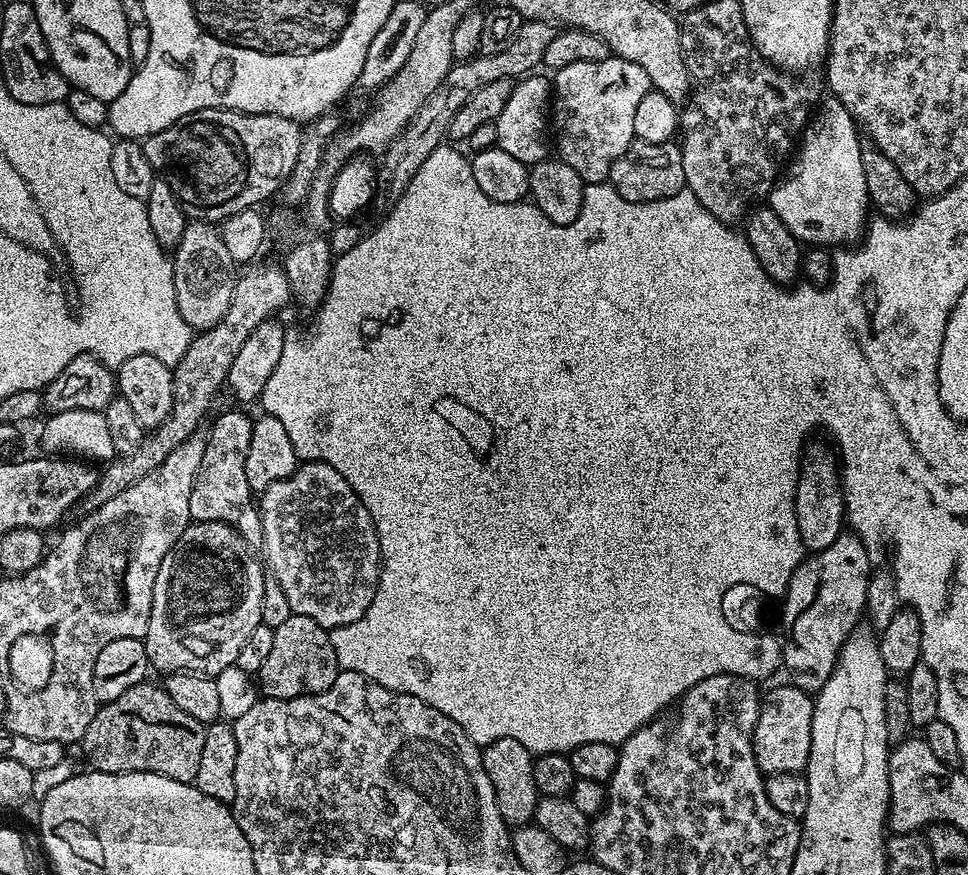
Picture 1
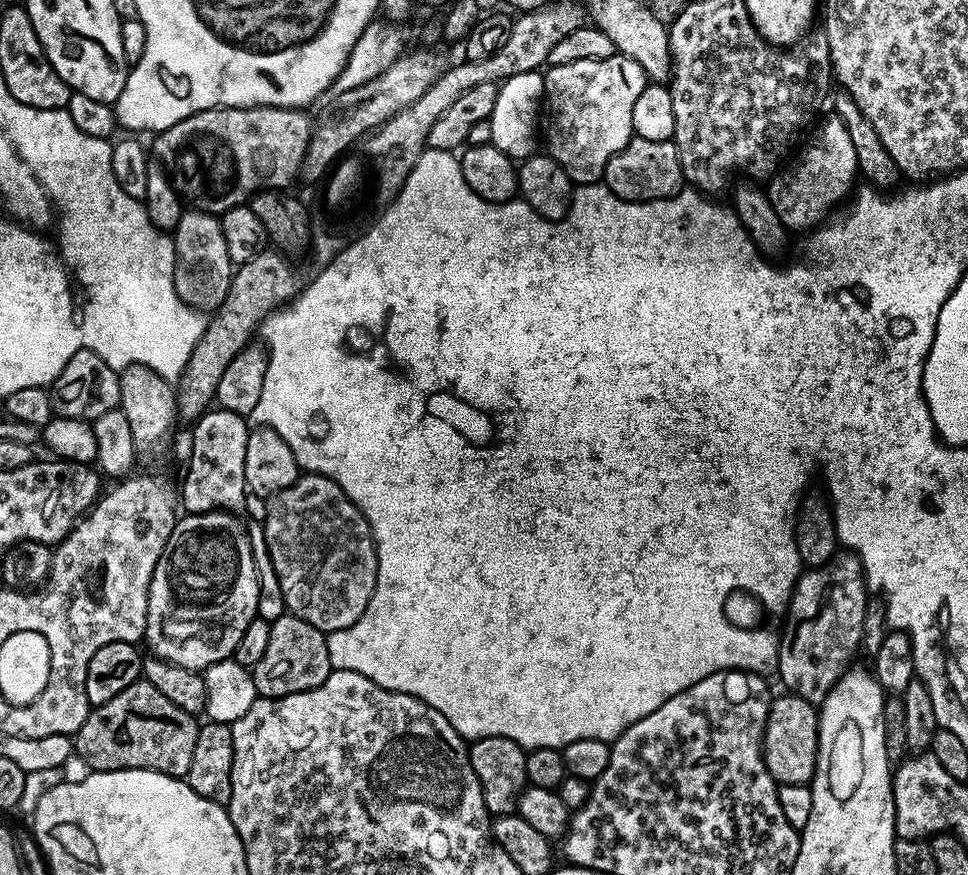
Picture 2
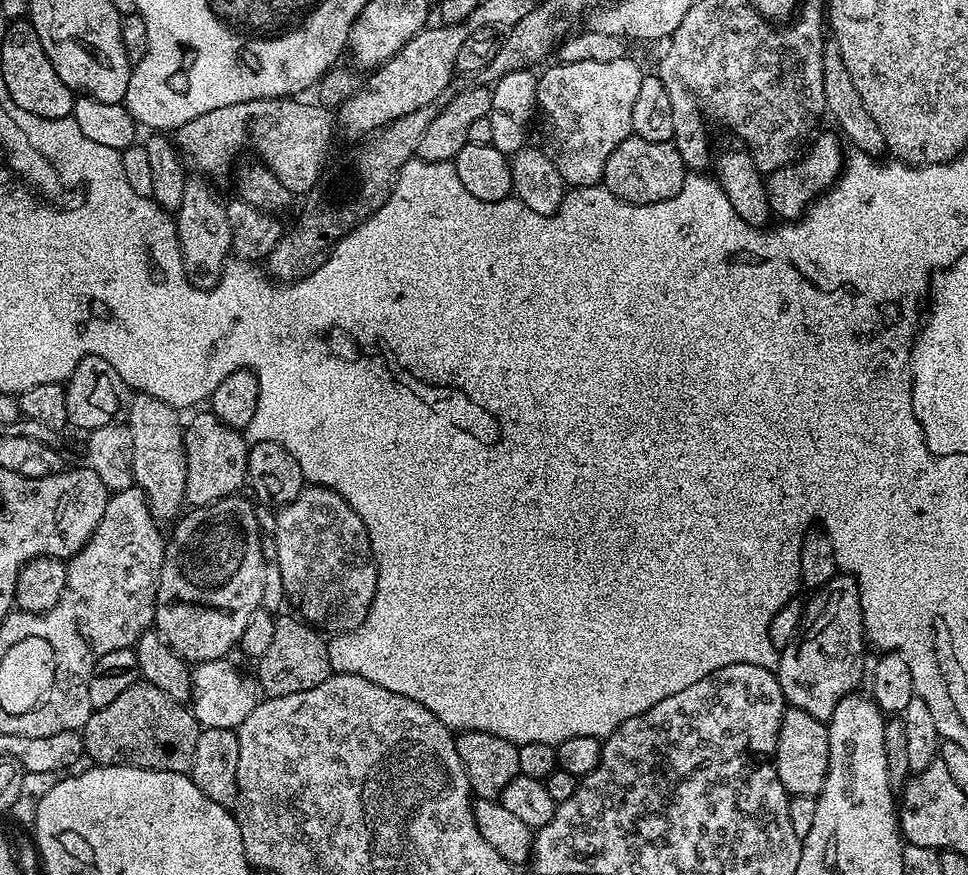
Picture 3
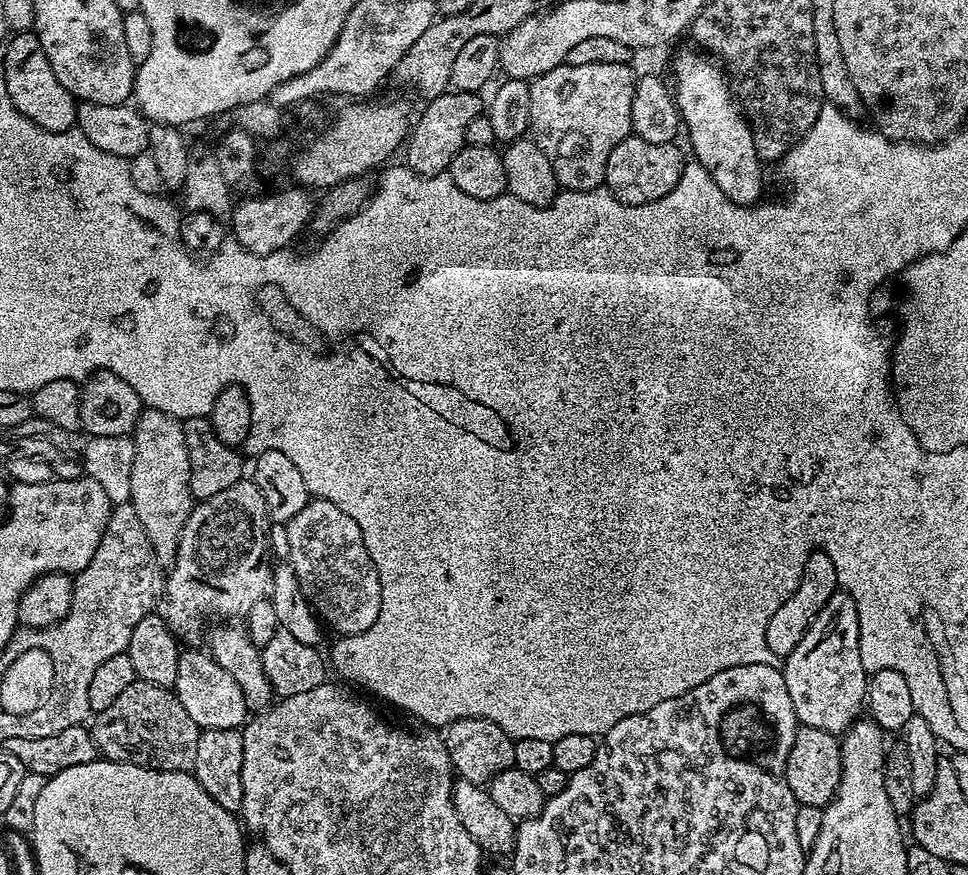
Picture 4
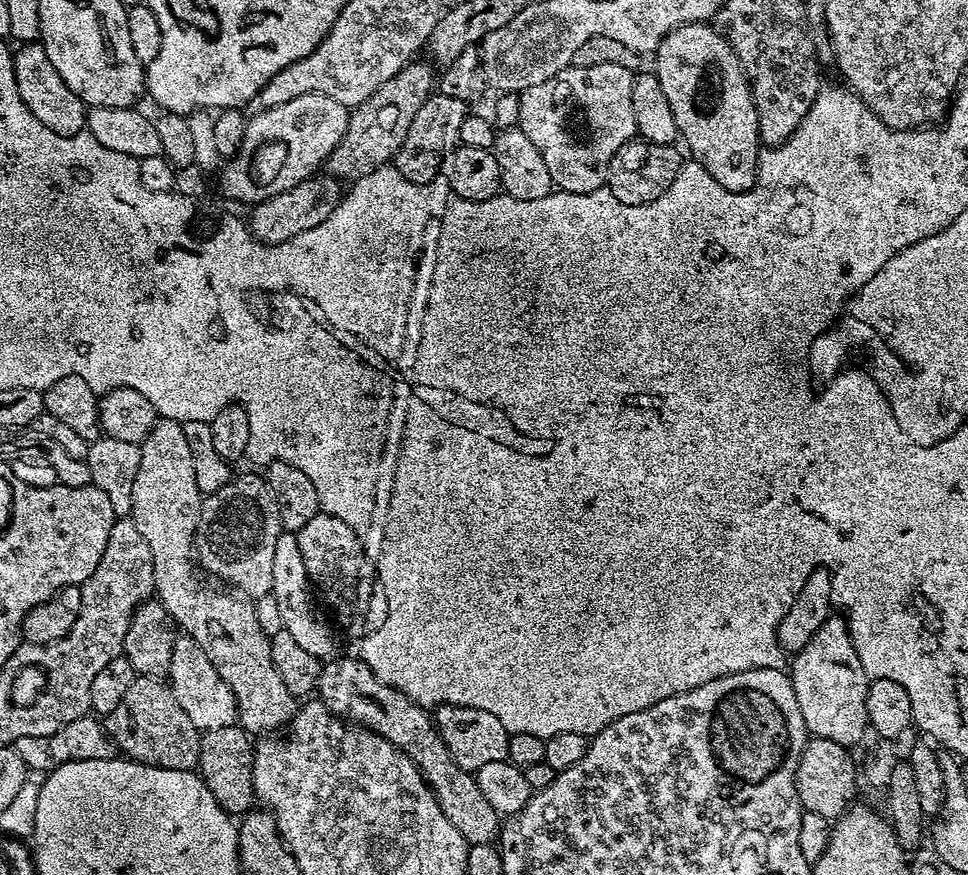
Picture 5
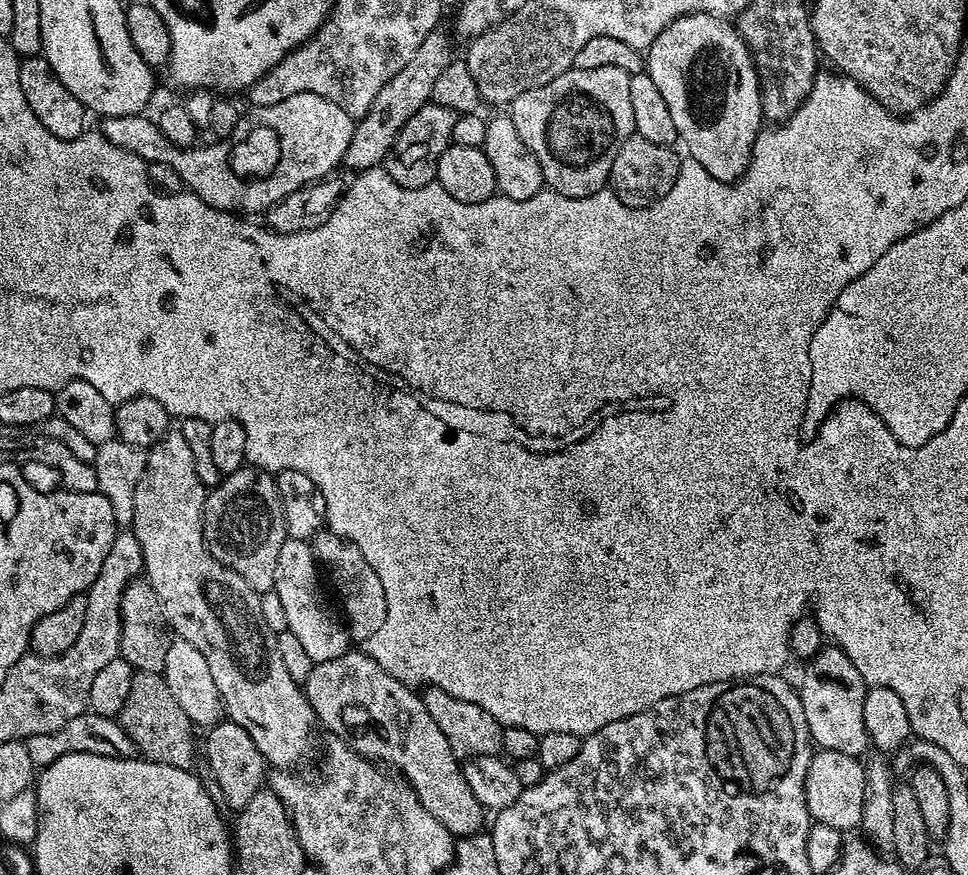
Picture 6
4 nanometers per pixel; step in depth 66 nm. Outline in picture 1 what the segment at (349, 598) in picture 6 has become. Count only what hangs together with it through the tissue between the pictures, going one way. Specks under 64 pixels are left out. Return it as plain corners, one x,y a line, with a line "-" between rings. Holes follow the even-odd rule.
304,462
297,467
294,474
290,474
290,478
282,478
282,482
274,482
274,486
266,489
259,497
258,507
262,518
262,530
264,531
262,556
265,556
263,556
263,559
266,564
266,559
268,559
269,565
267,564
267,567
270,572
270,567
272,567
272,572
276,575
273,576
275,583
279,584
282,591
286,594
286,602
290,602
293,613
310,618
329,630
341,628
350,622
358,622
358,618
362,618
366,614
366,610
374,598
376,587
380,581
380,539
372,521
372,515
368,513
366,506
360,501
358,494
350,486
350,482
346,482
346,478
342,478
342,474
338,474
338,470
334,470
334,466
319,462

